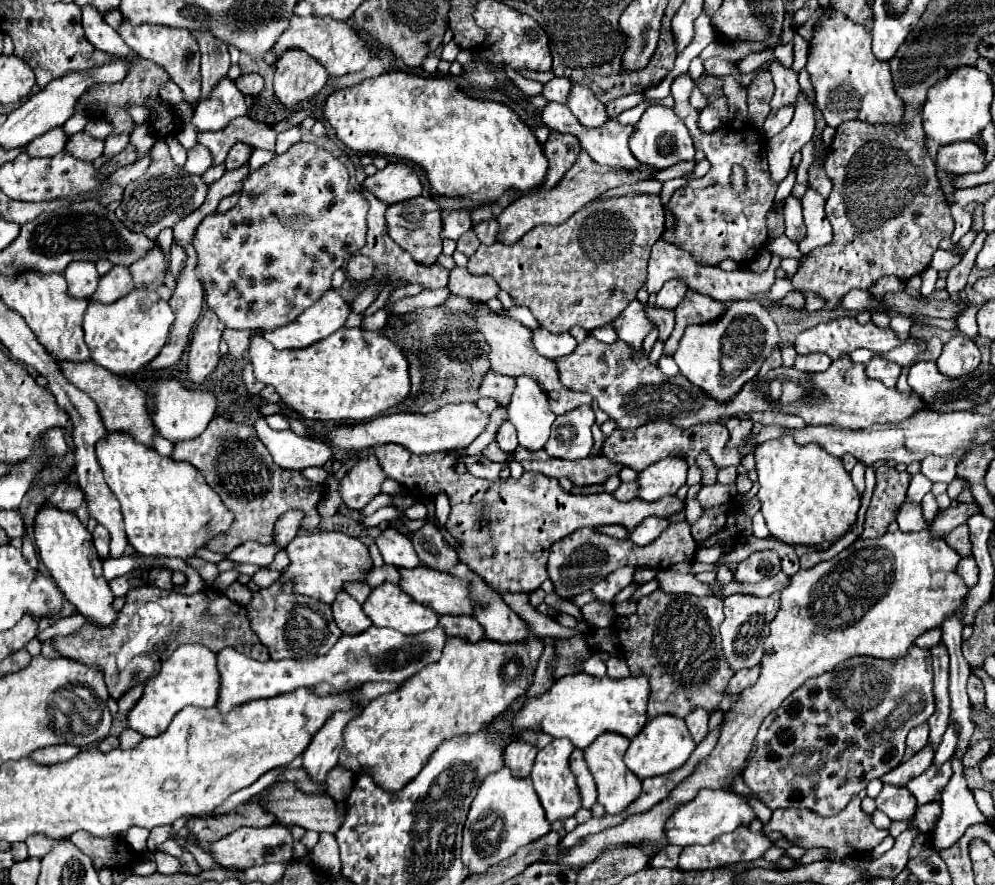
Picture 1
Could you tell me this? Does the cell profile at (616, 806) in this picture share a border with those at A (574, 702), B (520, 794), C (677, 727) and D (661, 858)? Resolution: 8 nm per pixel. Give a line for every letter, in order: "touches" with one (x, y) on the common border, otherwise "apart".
A: touches (607, 733)
B: apart
C: touches (627, 765)
D: apart

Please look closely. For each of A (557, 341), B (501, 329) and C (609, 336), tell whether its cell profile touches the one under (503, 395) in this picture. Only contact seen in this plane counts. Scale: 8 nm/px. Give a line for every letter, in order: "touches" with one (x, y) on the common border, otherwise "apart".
A: apart
B: touches (502, 374)
C: apart

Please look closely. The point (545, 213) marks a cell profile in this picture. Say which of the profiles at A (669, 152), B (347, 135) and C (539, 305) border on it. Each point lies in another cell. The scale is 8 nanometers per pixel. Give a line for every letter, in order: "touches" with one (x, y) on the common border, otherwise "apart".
A: touches (650, 165)
B: touches (531, 189)
C: touches (547, 224)

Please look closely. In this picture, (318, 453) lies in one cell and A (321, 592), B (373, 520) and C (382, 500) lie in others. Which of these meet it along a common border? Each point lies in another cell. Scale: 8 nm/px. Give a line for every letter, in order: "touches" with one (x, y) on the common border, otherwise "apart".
A: apart
B: apart
C: apart

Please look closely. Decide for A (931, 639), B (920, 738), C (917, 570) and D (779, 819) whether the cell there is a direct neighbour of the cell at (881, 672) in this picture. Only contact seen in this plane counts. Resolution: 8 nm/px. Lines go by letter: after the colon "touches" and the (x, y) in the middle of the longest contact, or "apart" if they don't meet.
A: touches (922, 646)
B: touches (910, 730)
C: touches (810, 678)
D: touches (813, 810)

